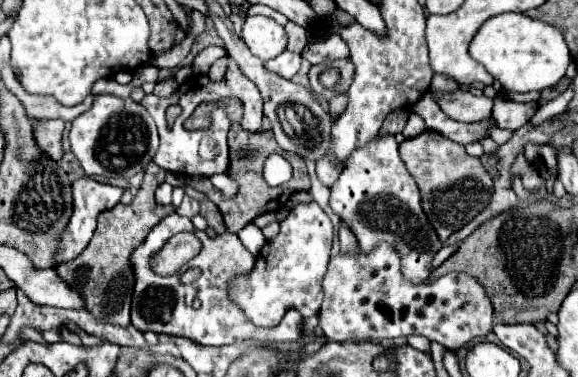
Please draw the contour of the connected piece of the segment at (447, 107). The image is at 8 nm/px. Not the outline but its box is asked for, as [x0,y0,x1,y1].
[437,91,493,121]

